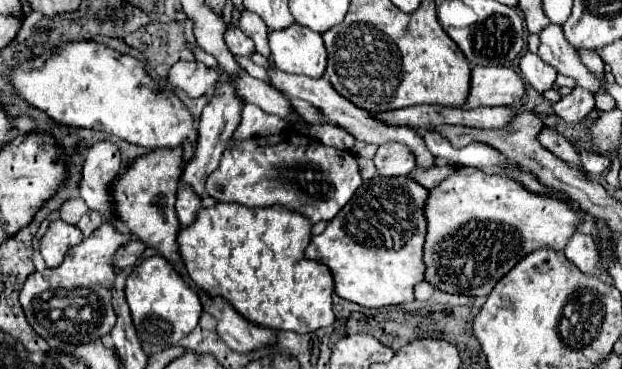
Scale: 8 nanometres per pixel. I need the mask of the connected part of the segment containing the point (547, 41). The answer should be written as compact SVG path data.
M550 23L542 33L540 33L540 49L538 57L552 65L560 75L572 77L576 81L576 87L590 91L596 95L598 91L606 89L606 83L598 79L594 73L588 71L588 67L580 61L578 53L574 53L574 47L566 43L566 37L562 33L560 25Z

